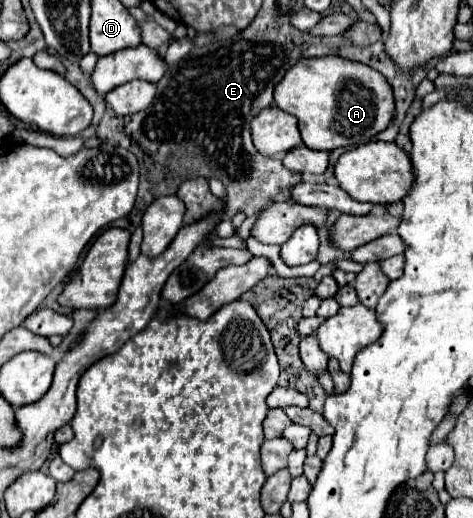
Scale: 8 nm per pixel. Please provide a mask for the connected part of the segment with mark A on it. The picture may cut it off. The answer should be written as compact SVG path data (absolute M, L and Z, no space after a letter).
M317 57L317 59L303 59L299 65L293 65L283 81L275 87L275 105L297 117L299 131L303 137L305 147L315 151L333 151L337 147L357 147L371 141L377 133L385 131L395 115L395 101L393 91L387 79L361 63L343 61L341 57Z

